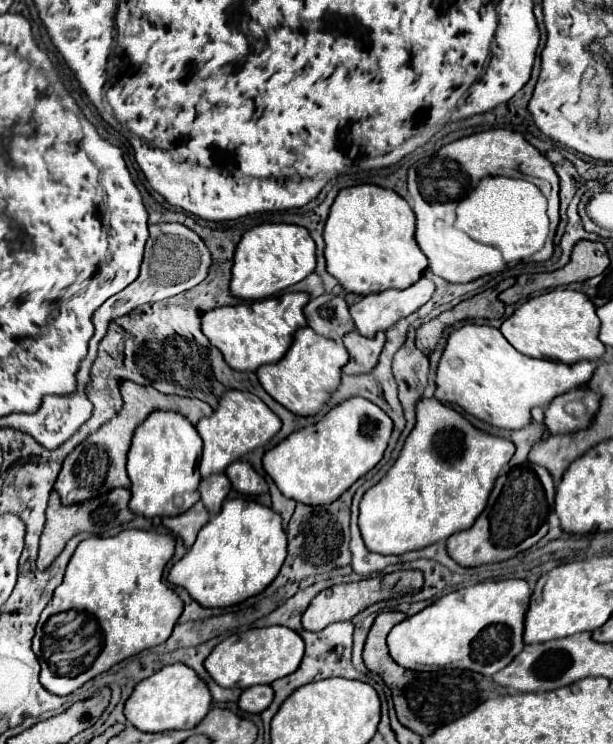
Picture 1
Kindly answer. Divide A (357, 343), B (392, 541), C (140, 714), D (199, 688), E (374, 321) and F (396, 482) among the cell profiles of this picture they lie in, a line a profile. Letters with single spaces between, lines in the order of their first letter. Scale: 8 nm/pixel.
A
B F
C D
E

